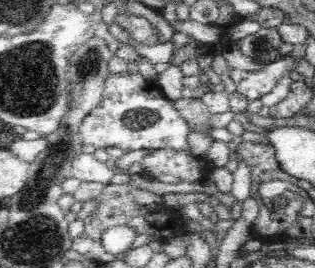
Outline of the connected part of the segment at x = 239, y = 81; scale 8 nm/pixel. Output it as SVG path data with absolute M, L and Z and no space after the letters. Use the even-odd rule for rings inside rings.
M288 55L265 65L263 70L247 72L247 70L231 69L228 75L231 80L234 80L236 91L239 94L247 100L257 100L273 90L275 84L285 73L296 77L295 64L297 63L298 60Z

